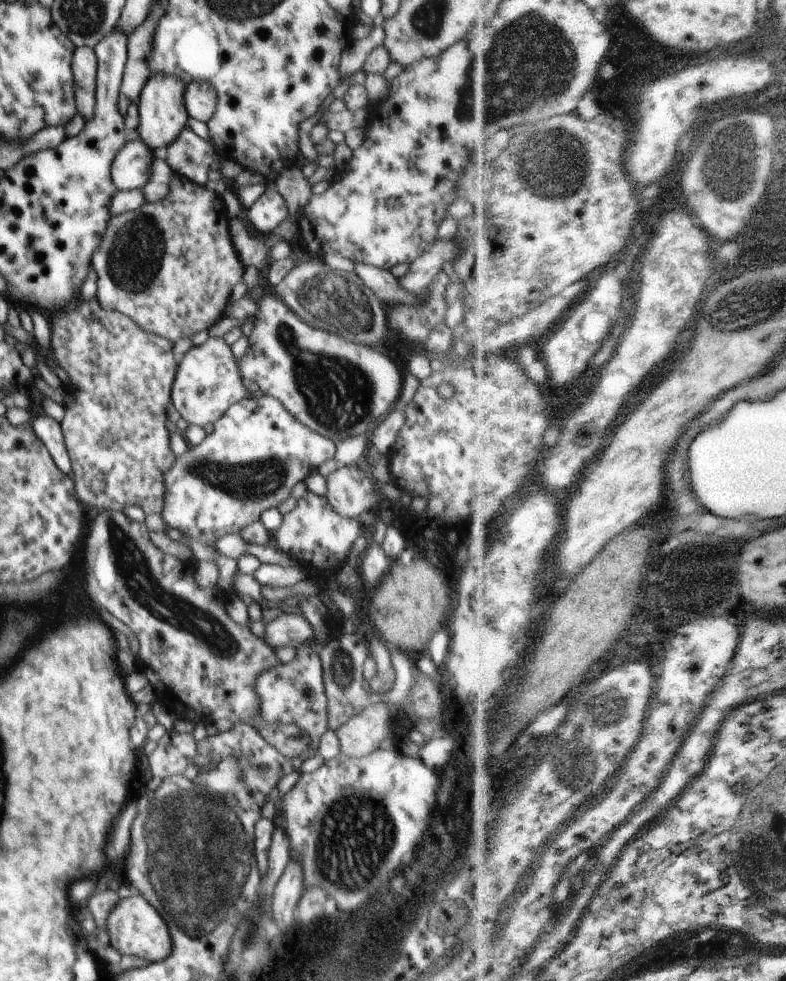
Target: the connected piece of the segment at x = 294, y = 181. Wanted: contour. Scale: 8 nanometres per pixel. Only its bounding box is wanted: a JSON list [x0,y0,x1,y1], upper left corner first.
[274,168,312,219]

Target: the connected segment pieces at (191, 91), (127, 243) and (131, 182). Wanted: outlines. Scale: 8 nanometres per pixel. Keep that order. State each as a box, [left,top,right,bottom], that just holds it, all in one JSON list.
[[184,81,218,122],[91,174,245,343],[111,139,156,191]]

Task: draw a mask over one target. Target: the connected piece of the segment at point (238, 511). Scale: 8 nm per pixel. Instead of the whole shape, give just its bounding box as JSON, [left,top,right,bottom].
[161,394,336,548]

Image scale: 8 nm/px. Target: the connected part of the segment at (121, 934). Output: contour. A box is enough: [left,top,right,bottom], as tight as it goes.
[106,895,174,962]

